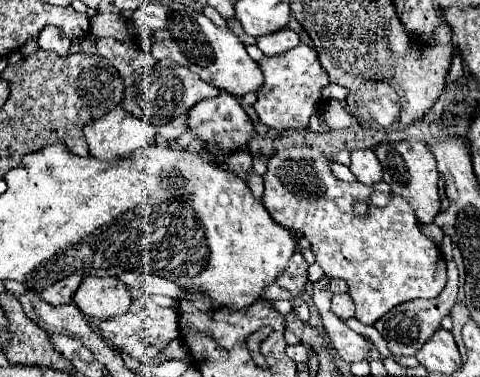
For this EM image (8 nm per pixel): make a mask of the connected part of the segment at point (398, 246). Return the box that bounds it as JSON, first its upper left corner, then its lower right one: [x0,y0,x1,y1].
[263,145,445,325]

